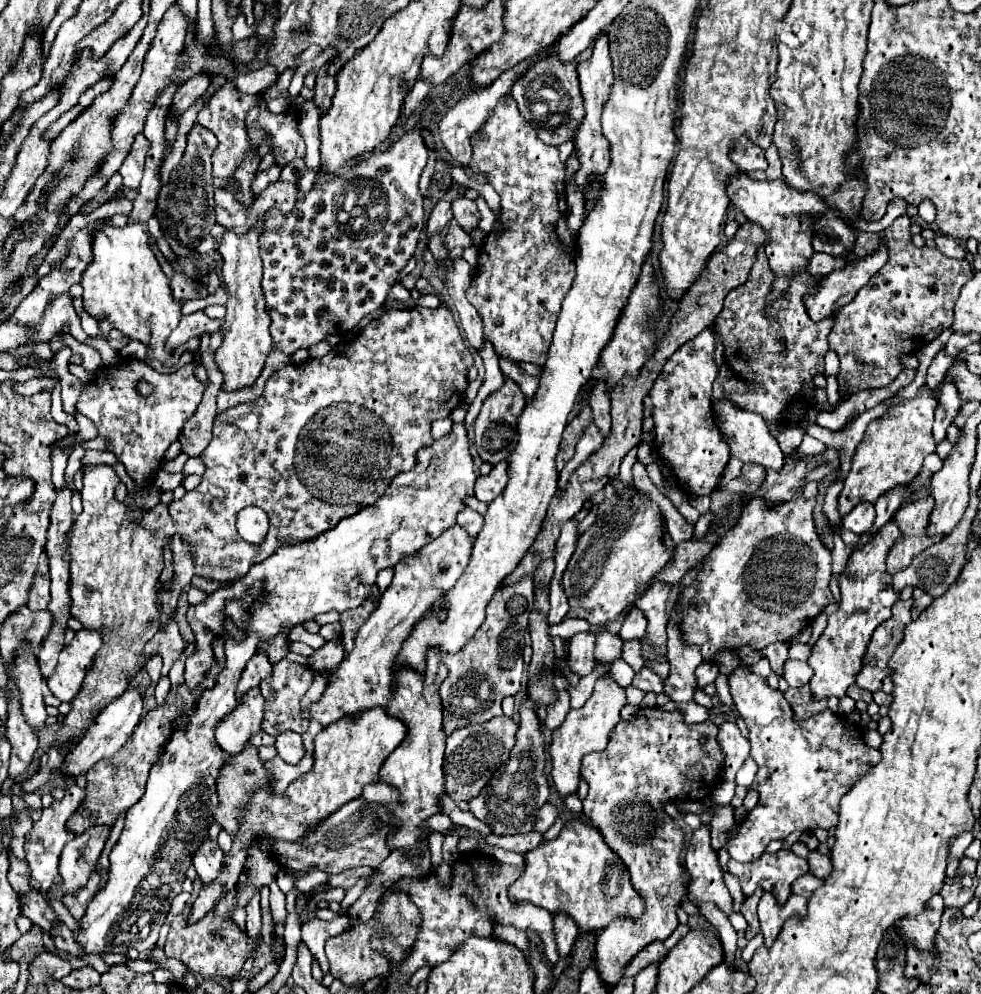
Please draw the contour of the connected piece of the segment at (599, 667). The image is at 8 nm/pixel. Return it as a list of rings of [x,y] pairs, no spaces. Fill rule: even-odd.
[[[596,664],[594,670],[592,670],[588,676],[584,676],[576,688],[570,688],[570,690],[568,690],[568,692],[570,692],[570,704],[572,704],[572,708],[584,706],[584,702],[590,698],[592,690],[594,690],[596,678],[598,678],[600,674],[604,674],[604,672],[608,672],[608,668],[610,668],[608,664]]]

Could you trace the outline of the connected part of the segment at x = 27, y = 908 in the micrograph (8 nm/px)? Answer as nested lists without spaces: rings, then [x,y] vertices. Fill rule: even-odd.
[[[30,890],[28,894],[24,894],[20,898],[24,898],[22,912],[24,912],[24,916],[28,916],[32,920],[32,924],[38,924],[46,932],[50,932],[56,924],[60,924],[60,918],[48,906],[48,902],[44,900],[44,896],[38,890]]]

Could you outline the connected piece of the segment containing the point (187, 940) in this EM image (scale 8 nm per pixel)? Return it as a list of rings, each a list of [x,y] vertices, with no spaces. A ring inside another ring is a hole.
[[[186,905],[184,912],[174,918],[166,946],[164,946],[166,956],[178,958],[184,966],[188,966],[192,972],[202,974],[204,978],[216,978],[216,976],[232,978],[232,976],[236,976],[242,970],[250,952],[256,950],[256,944],[252,942],[252,938],[248,938],[234,922],[218,920],[214,916],[214,912],[206,914],[202,918],[202,922],[188,926],[186,924],[188,914],[190,914],[190,908]],[[212,934],[216,934],[216,940],[212,938]]]

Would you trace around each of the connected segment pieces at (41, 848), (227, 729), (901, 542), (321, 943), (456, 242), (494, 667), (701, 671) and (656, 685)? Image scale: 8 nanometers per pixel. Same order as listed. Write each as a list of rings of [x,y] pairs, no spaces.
[[[70,784],[66,788],[64,800],[52,802],[50,808],[44,808],[42,810],[42,818],[38,822],[34,822],[32,830],[26,834],[26,844],[24,844],[26,860],[28,860],[28,866],[32,870],[32,878],[42,886],[42,890],[50,890],[52,884],[60,882],[60,874],[58,874],[60,852],[62,852],[64,844],[74,838],[72,832],[66,828],[66,822],[76,814],[76,810],[80,808],[82,800],[84,800],[84,790],[80,790],[76,784]]]
[[[254,688],[244,696],[244,702],[216,726],[216,740],[228,756],[236,756],[240,750],[244,750],[252,736],[262,732],[262,722],[264,696],[260,688]]]
[[[924,498],[918,502],[904,504],[896,514],[894,522],[902,530],[900,538],[894,542],[894,546],[888,552],[888,574],[896,574],[904,570],[914,556],[918,556],[922,550],[938,542],[940,538],[928,538],[926,536],[926,526],[928,526],[928,516],[932,512],[932,498]]]
[[[342,914],[334,920],[320,920],[320,918],[310,918],[302,926],[302,942],[310,948],[314,958],[318,961],[324,974],[329,972],[329,962],[325,954],[326,938],[336,936],[344,930],[350,928],[350,916]]]
[[[456,224],[454,230],[450,230],[450,226],[448,226],[448,232],[446,232],[446,236],[444,236],[444,248],[446,248],[446,250],[452,250],[452,248],[456,248],[456,246],[458,246],[458,248],[472,248],[472,246],[474,246],[470,234],[464,232],[464,230],[460,230],[460,224]]]
[[[524,576],[520,582],[512,586],[504,586],[500,592],[494,594],[494,602],[486,608],[486,620],[478,628],[476,636],[456,654],[444,654],[440,650],[428,652],[428,668],[426,676],[436,676],[438,666],[444,664],[448,668],[448,678],[440,686],[440,698],[444,702],[444,734],[452,734],[456,728],[464,728],[470,724],[482,724],[494,716],[502,714],[502,700],[504,696],[514,696],[522,686],[524,676],[524,662],[522,662],[522,650],[524,650],[524,638],[528,628],[528,614],[534,606],[534,580]]]
[[[704,662],[704,664],[700,664],[698,670],[696,670],[696,680],[698,680],[698,686],[700,686],[700,688],[706,686],[706,684],[710,684],[710,682],[714,682],[716,676],[718,676],[718,666],[716,666],[714,662],[712,662],[712,664]]]
[[[643,667],[638,673],[634,674],[634,680],[632,680],[632,686],[644,690],[644,692],[656,692],[660,694],[662,692],[662,679],[654,673],[650,668]]]

